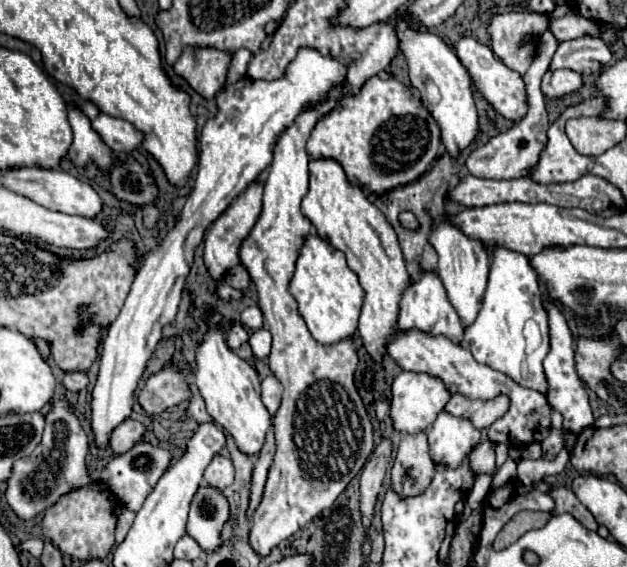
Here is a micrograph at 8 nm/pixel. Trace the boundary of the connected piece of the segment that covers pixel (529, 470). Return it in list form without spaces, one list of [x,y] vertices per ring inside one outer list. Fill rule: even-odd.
[[[563,448],[560,453],[552,460],[538,459],[538,461],[532,461],[532,459],[522,459],[518,463],[518,479],[524,483],[524,485],[530,485],[534,481],[540,481],[548,475],[556,475],[560,473],[570,459],[570,453]]]

